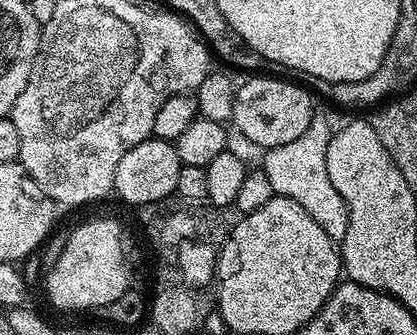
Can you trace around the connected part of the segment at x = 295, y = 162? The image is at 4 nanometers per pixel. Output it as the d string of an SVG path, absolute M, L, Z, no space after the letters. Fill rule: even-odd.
M322 114L315 115L314 121L295 138L293 142L284 142L284 146L276 146L265 153L266 156L260 164L260 170L268 176L268 182L272 182L272 190L276 196L292 198L292 202L300 202L308 214L322 229L328 238L335 242L341 242L344 238L344 230L348 230L348 206L344 206L344 198L340 198L340 190L332 186L328 178L328 166L326 155L328 154L328 142L332 135L332 127Z

